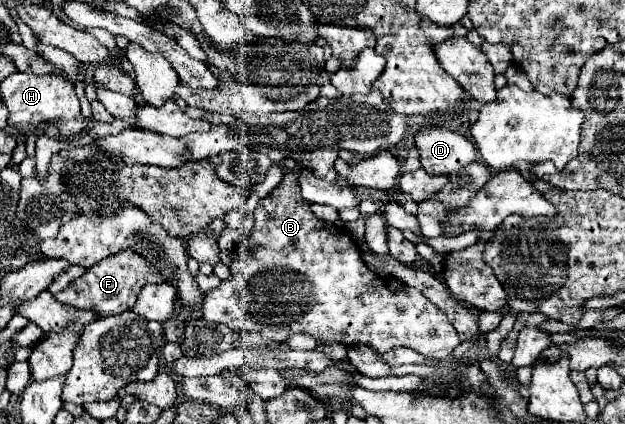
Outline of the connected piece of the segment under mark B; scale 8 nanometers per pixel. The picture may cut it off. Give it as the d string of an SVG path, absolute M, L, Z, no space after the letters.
M302 170L286 172L282 182L256 206L250 248L244 256L236 258L230 264L232 278L224 280L218 288L206 292L204 320L226 324L232 330L260 332L262 336L280 342L284 342L288 336L296 332L306 332L324 344L326 342L344 342L346 346L366 344L380 354L392 348L406 346L428 358L436 360L448 358L450 352L460 344L460 338L450 320L446 318L446 314L440 312L416 288L404 286L402 290L390 290L388 284L366 266L356 246L356 240L348 232L312 214L310 202L306 202L298 194L298 176L302 176Z

